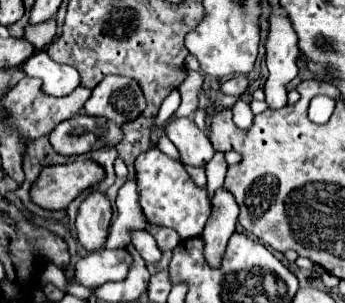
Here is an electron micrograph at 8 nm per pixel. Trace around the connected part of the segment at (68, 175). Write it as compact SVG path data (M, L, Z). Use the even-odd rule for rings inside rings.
M74 161L66 165L44 167L30 189L30 199L48 211L66 209L80 191L98 185L104 169L94 161Z

